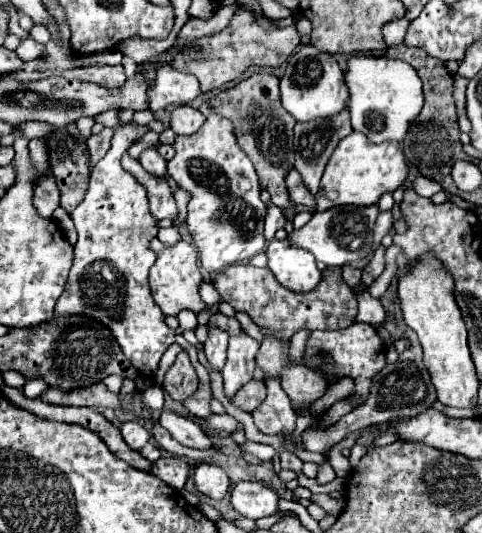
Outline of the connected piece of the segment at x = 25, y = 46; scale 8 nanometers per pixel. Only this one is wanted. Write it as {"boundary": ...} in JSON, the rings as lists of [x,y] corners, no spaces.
{"boundary":[[[26,37],[26,39],[22,39],[16,55],[18,55],[22,61],[42,59],[42,57],[46,57],[46,47],[40,45],[40,43],[36,43],[32,37]]]}

